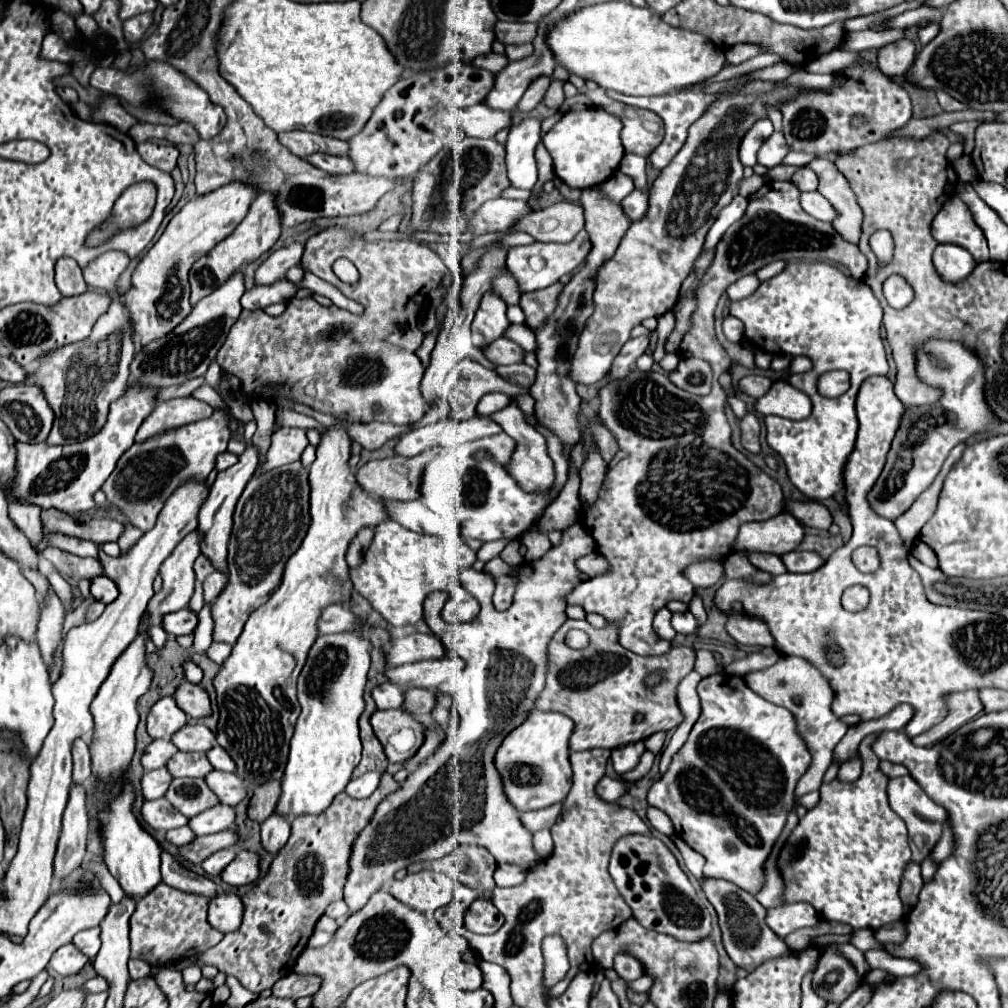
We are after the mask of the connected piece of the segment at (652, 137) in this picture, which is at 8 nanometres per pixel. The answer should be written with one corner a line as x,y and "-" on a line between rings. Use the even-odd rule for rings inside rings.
601,89
587,91
591,101
593,103
597,101
599,109
615,115
623,123
621,141
623,141
625,151
647,157
661,143
661,139
665,135
661,117
655,115
653,111
649,111
649,109
629,107
629,105
623,105
619,101
609,99
605,93
601,93
601,95
599,93
601,93

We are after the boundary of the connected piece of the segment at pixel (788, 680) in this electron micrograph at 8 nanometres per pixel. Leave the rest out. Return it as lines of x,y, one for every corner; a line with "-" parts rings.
781,655
779,661
769,669
749,673
747,685
749,685
749,689
753,689
757,695
767,699
769,703
785,707
795,717
797,733
805,741
805,745
811,753
811,763
795,787
795,801
799,801
803,795
821,787
821,779
823,779
827,767
831,765
833,747
841,741
841,737
847,731
847,725
841,723
839,717
835,717
835,713
831,711
831,689
829,689
831,685
819,673
819,669
815,669
807,659
791,657
791,655

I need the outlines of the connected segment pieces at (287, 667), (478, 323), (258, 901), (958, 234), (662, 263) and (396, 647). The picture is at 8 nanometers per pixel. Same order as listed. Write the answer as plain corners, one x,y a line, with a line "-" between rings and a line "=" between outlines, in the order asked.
337,417
337,421
339,421
337,425
331,425
323,431
321,441
317,445
317,459
309,467
311,527
307,531
307,537
303,539
303,547
299,547
299,551
295,551
287,561
279,591
275,591
275,595
271,595
271,599
263,607
259,607
249,615
249,621
245,623
243,633
233,645
229,659
221,665
221,671
213,679
217,691
217,705
219,705
219,723
215,731
217,743
235,761
237,765
235,773
251,787
259,787
273,779
279,781
283,777
289,755
289,741
295,729
295,721
299,717
299,701
295,693
297,677
305,665
311,645
317,639
315,623
319,611
329,603
343,603
349,599
351,579
347,575
349,565
345,563
345,551
353,535
359,531
359,527
375,527
377,523
387,519
387,515
383,515
383,507
379,507
379,501
367,495
355,481
355,475
349,467
351,445
353,445
353,439
349,437
347,431
349,421
345,417
=
487,291
481,297
479,309
475,313
475,319
471,323
471,333
473,333
473,343
475,347
483,349
485,343
491,343
493,339
499,339
503,331
509,327
509,321
505,317
505,301
495,295
493,291
=
389,773
381,775
381,783
367,799
351,799
347,793
339,793
335,803
323,815
301,815
291,823
291,837
283,851
273,859
267,875
259,879
243,895
243,923
239,931
225,935
223,941
203,953
189,955
171,967
183,971
195,961
199,967
213,965
225,975
235,975
241,985
253,993
271,989
281,977
293,973
293,967
307,947
315,923
325,909
343,899
343,885
349,873
351,845
359,831
371,821
371,815
379,801
397,791
399,783
=
949,197
931,223
931,233
937,243
953,243
969,253
975,261
989,260
989,249
983,231
973,221
969,207
961,197
=
803,87
775,89
771,93
759,93
747,97
739,97
739,95
721,97
719,103
713,103
705,111
705,115
689,127
689,137
683,149
675,155
675,159
659,173
659,177
651,185
647,215
639,221
631,221
631,227
623,235
615,255
607,263
603,263
603,267
597,271
597,289
593,293
595,311
587,321
587,327
583,329
583,335
579,339
579,351
575,353
571,365
571,377
577,383
601,381
611,369
611,363
619,355
621,347
631,339
631,329
647,317
661,317
663,313
671,311
671,307
677,303
677,293
683,279
689,275
695,259
701,253
709,227
715,223
719,211
731,203
735,189
743,179
743,165
737,159
739,139
745,135
747,127
755,123
755,119
765,117
765,109
763,109
765,103
779,105
783,99
789,99
799,91
803,91
=
413,633
401,639
395,639
391,651
387,651
385,661
387,667
397,667
405,663
425,661
425,659
439,659
445,655
445,647
433,633

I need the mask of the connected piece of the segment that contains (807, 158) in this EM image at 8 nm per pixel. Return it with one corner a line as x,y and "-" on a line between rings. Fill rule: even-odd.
790,151
781,164
800,166
808,164
814,158
816,158
816,155
803,152

